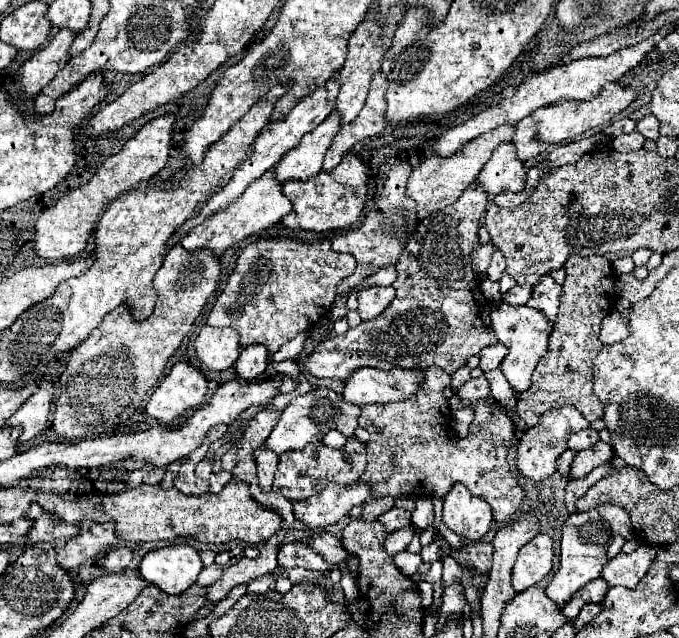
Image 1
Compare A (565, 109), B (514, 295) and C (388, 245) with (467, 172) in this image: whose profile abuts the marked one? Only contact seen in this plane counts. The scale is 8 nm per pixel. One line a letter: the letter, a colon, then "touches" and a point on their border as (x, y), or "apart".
A: touches (514, 132)
B: apart
C: touches (410, 196)

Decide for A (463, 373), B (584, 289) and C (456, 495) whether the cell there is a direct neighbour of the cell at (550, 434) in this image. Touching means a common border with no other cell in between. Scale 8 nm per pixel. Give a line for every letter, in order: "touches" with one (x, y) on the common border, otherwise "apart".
A: apart
B: touches (561, 407)
C: apart

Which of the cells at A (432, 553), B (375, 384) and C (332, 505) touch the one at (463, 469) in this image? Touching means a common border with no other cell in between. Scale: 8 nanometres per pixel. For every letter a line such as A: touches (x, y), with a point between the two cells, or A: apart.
A: apart
B: touches (400, 400)
C: touches (367, 486)

